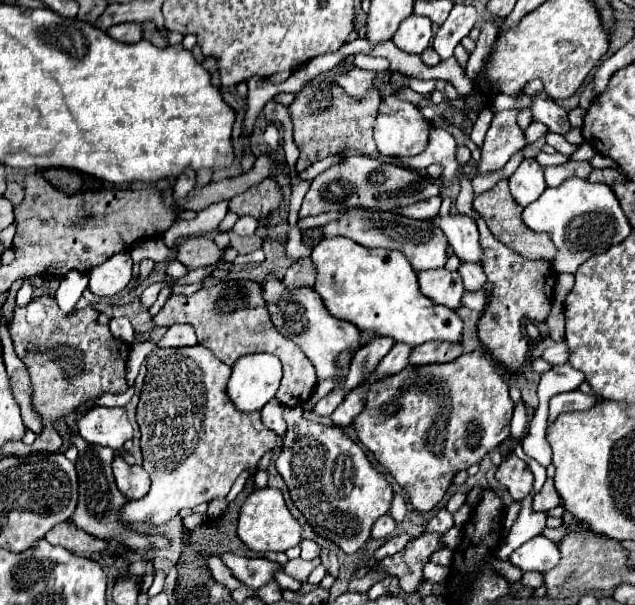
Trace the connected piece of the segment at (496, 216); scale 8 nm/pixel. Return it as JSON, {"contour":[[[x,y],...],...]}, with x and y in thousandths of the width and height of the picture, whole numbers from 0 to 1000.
{"contour":[[[786,298],[773,314],[767,317],[757,317],[748,331],[745,331],[745,344],[757,354],[757,360],[767,367],[773,387],[792,400],[795,407],[802,407],[805,413],[811,413],[814,420],[833,426],[833,430],[861,430],[861,433],[871,433],[871,423],[874,423],[874,407],[868,400],[868,393],[861,387],[849,387],[849,383],[839,383],[833,380],[830,374],[824,374],[824,364],[820,364],[820,350],[824,344],[808,331],[805,317],[802,317],[802,304],[798,298]]]}

